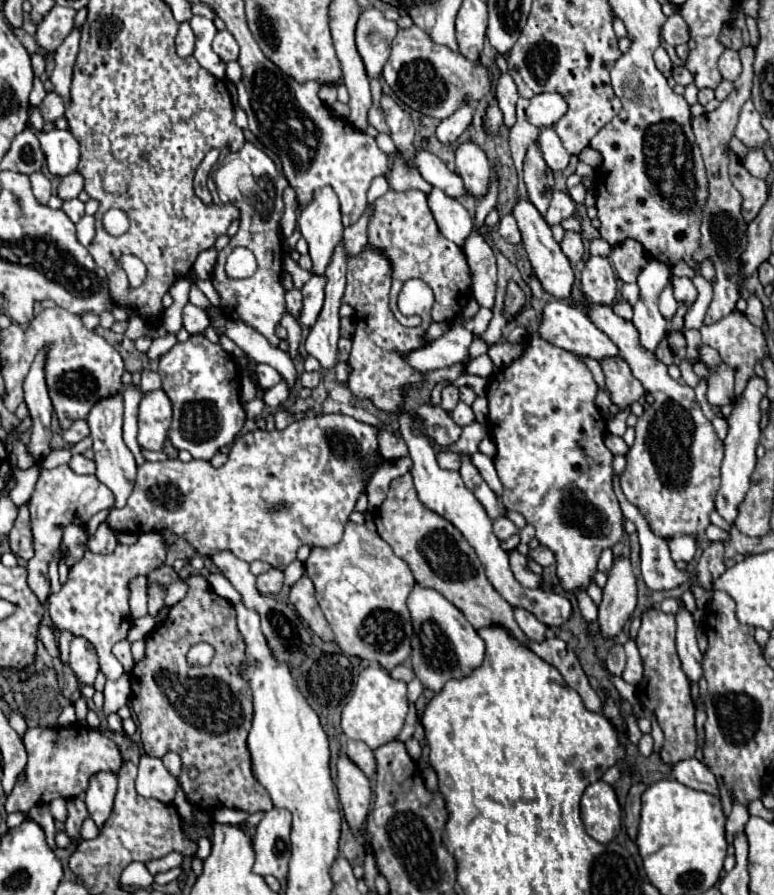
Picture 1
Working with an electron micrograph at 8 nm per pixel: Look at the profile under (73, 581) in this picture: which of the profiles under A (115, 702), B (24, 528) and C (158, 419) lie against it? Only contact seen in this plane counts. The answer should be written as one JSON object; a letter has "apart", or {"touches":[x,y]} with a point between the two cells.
{"A":{"touches":[115,679]},"B":"apart","C":"apart"}

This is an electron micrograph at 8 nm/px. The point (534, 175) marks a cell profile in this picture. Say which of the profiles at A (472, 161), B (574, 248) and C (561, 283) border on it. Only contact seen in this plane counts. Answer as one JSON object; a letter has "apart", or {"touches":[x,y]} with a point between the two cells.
{"A":"apart","B":"apart","C":{"touches":[535,207]}}

